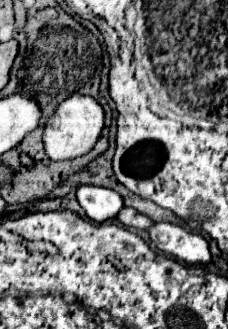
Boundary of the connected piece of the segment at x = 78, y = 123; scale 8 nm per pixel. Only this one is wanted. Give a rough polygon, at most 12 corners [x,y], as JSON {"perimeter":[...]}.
{"perimeter":[[74,94],[44,130],[50,160],[74,160],[96,146],[104,108]]}

